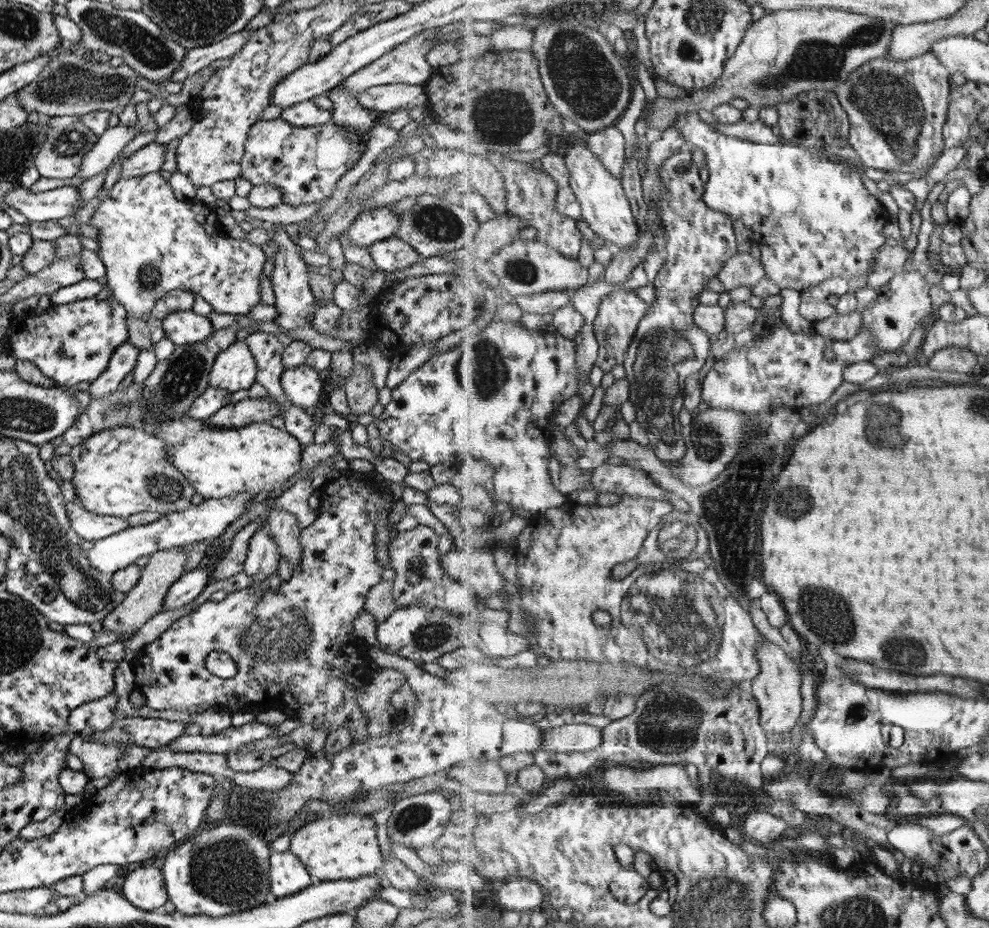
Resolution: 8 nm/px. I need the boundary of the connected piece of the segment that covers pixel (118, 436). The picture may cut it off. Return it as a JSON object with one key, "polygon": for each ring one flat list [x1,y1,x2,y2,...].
{"polygon":[[112,426,100,430,85,438,77,446,72,446,69,455,74,468,70,483,76,495,75,503,93,514,123,519,138,512,151,511,165,514,192,505,189,499,195,494,194,488,168,461,169,458,164,452,164,440,159,440,142,430,127,426]]}

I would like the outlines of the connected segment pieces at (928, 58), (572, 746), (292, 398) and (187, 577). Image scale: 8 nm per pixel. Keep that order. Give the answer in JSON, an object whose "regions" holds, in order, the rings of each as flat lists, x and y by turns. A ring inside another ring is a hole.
{"regions":[[[930,51,907,60,893,60,888,55,859,67,835,92,850,116,850,144,862,165,885,172,919,172,929,168,937,155,946,149,944,128,950,110,952,73,937,54]],[[570,724,549,728,545,742,539,747,543,752,573,753,593,750,603,744,601,728,591,724]],[[305,363,283,369,279,384,291,405,303,410,314,406,319,400,319,394,324,391,322,373]],[[201,563,189,572,185,571,171,586,169,586,163,610,172,611,192,602,209,584,211,568,207,563]]]}

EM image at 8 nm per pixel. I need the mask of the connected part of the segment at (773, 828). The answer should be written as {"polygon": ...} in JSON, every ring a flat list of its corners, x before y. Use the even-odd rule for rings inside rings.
{"polygon":[[755,809,744,820,743,836,745,839,752,839,756,842,771,843,777,841,779,836,783,836,783,832,789,826,789,822,784,818]]}

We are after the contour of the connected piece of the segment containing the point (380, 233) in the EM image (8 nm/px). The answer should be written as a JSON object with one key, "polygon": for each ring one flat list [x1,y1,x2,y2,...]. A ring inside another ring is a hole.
{"polygon":[[387,206,361,211,345,231,355,246,369,248,374,242,393,237,400,216]]}

